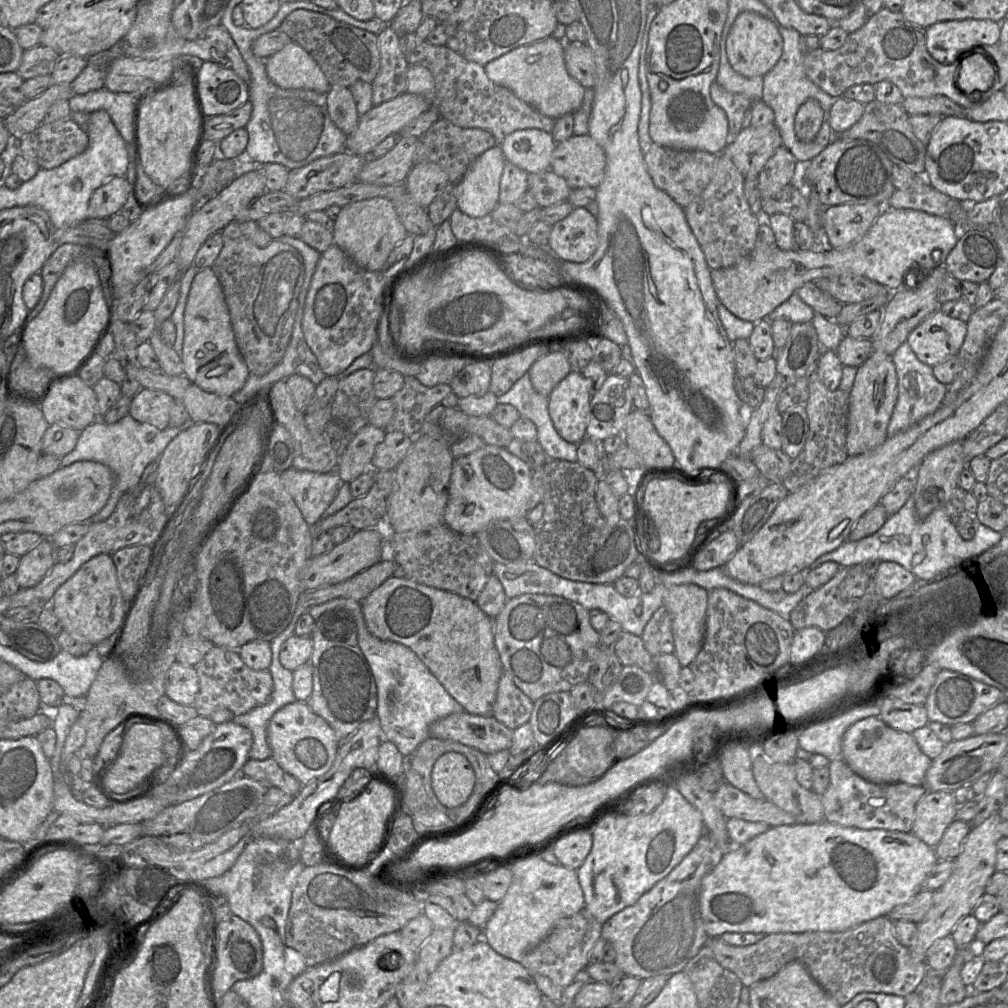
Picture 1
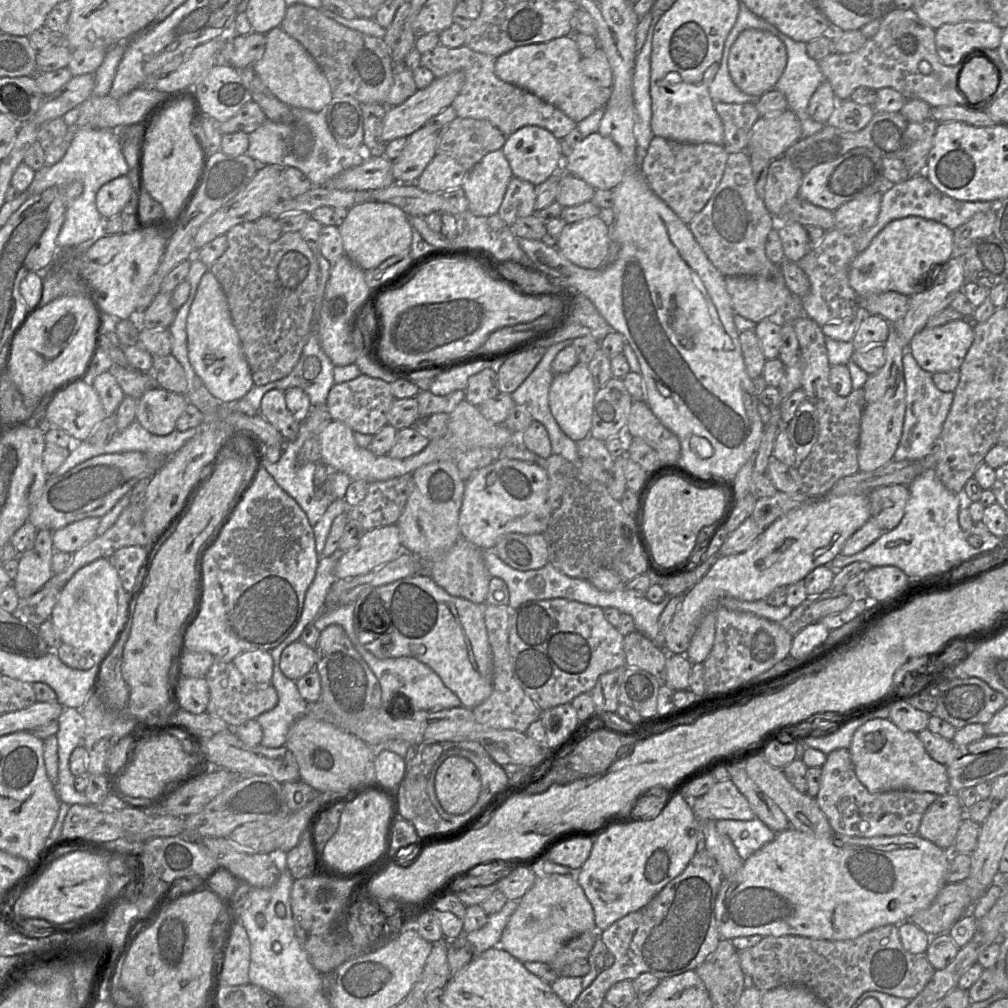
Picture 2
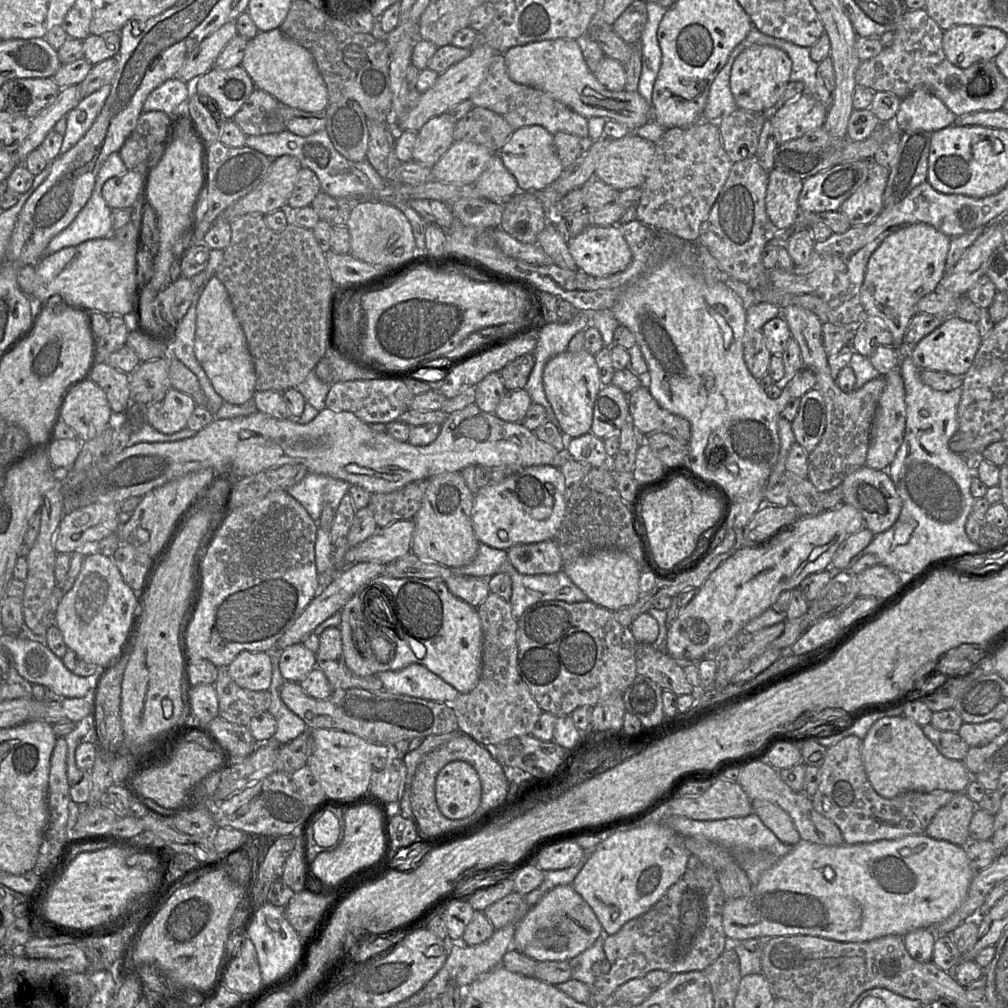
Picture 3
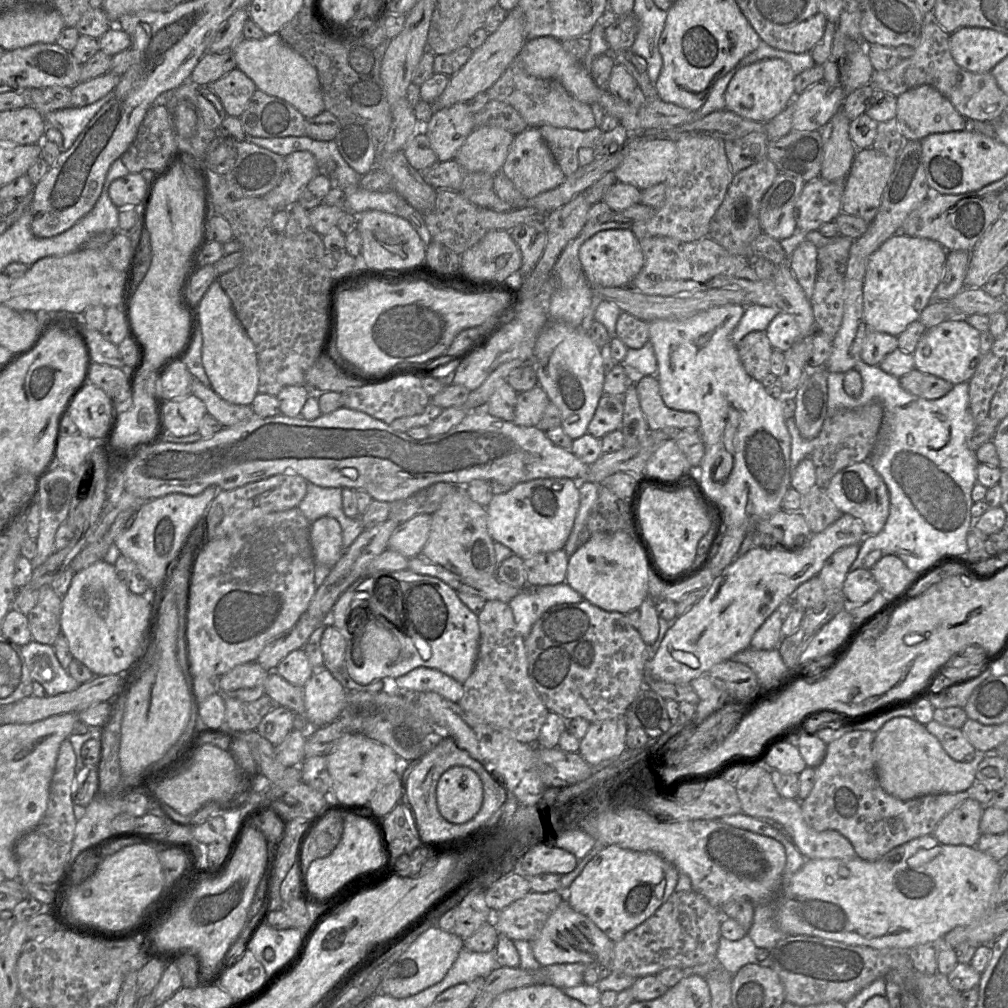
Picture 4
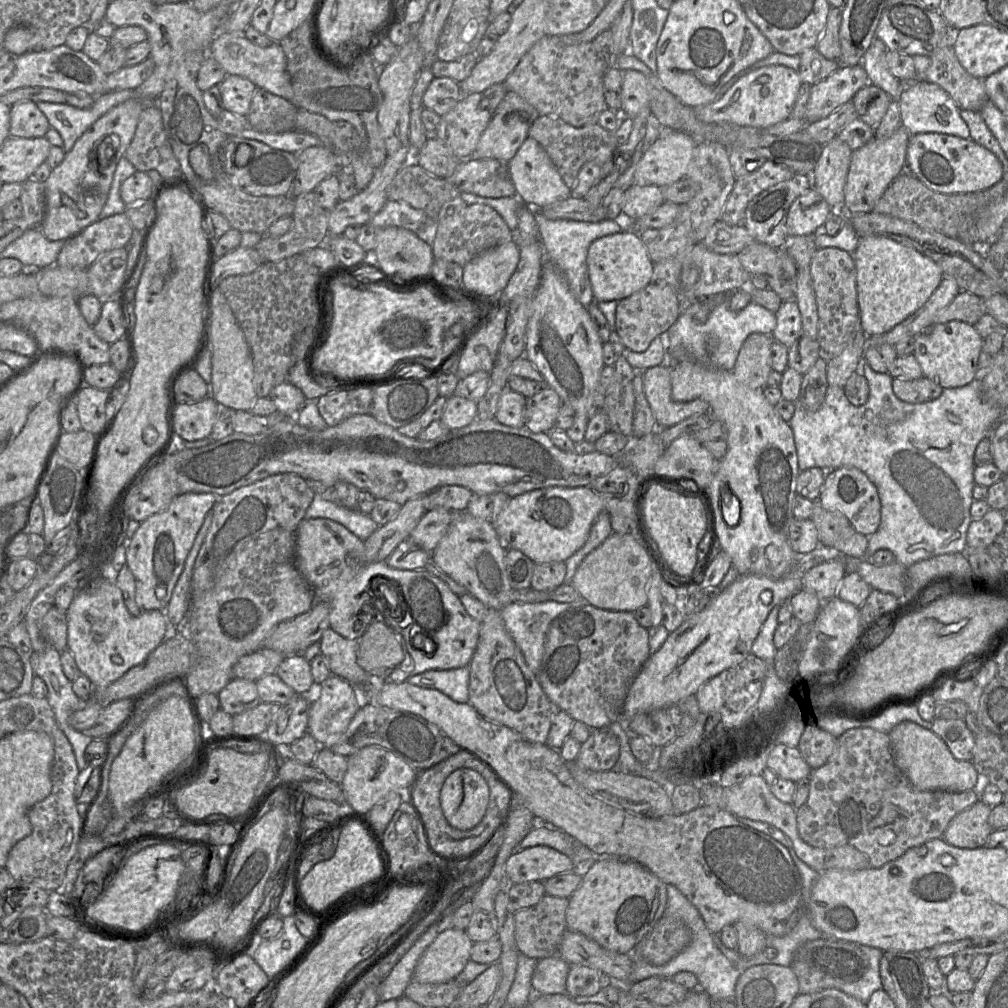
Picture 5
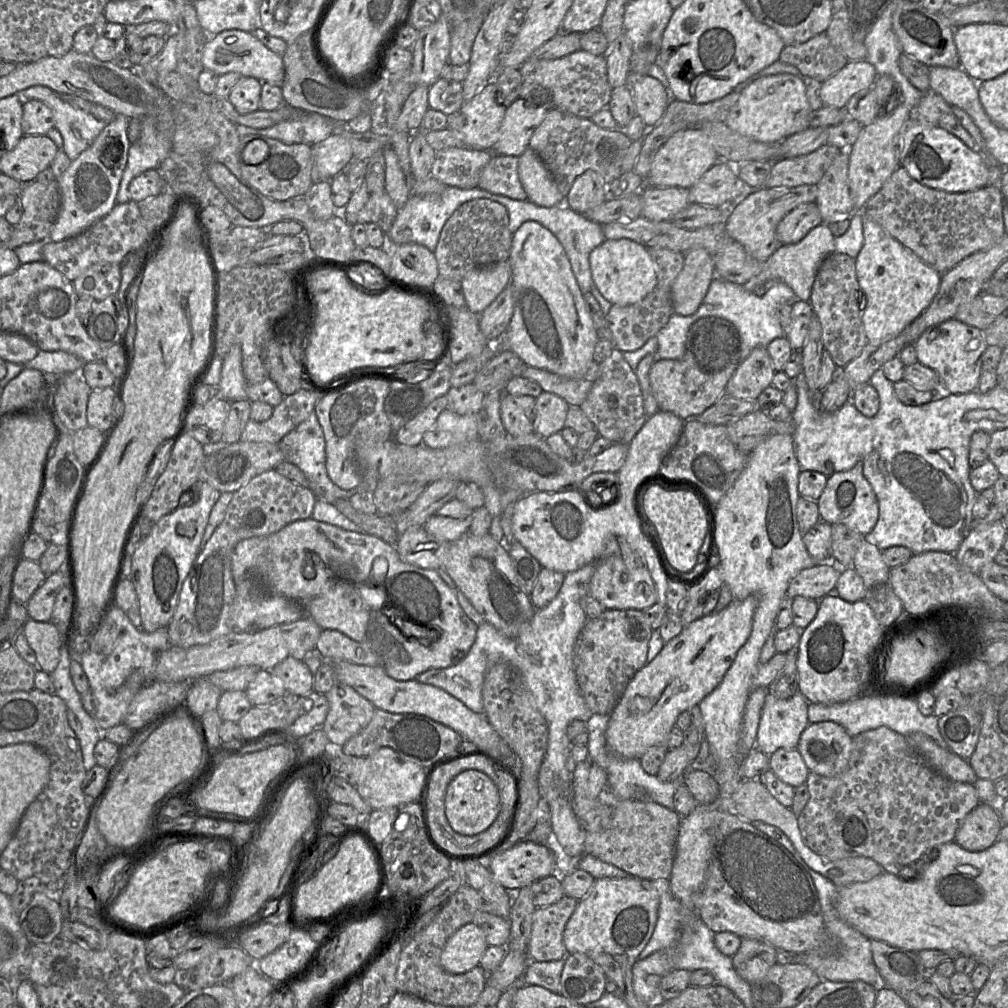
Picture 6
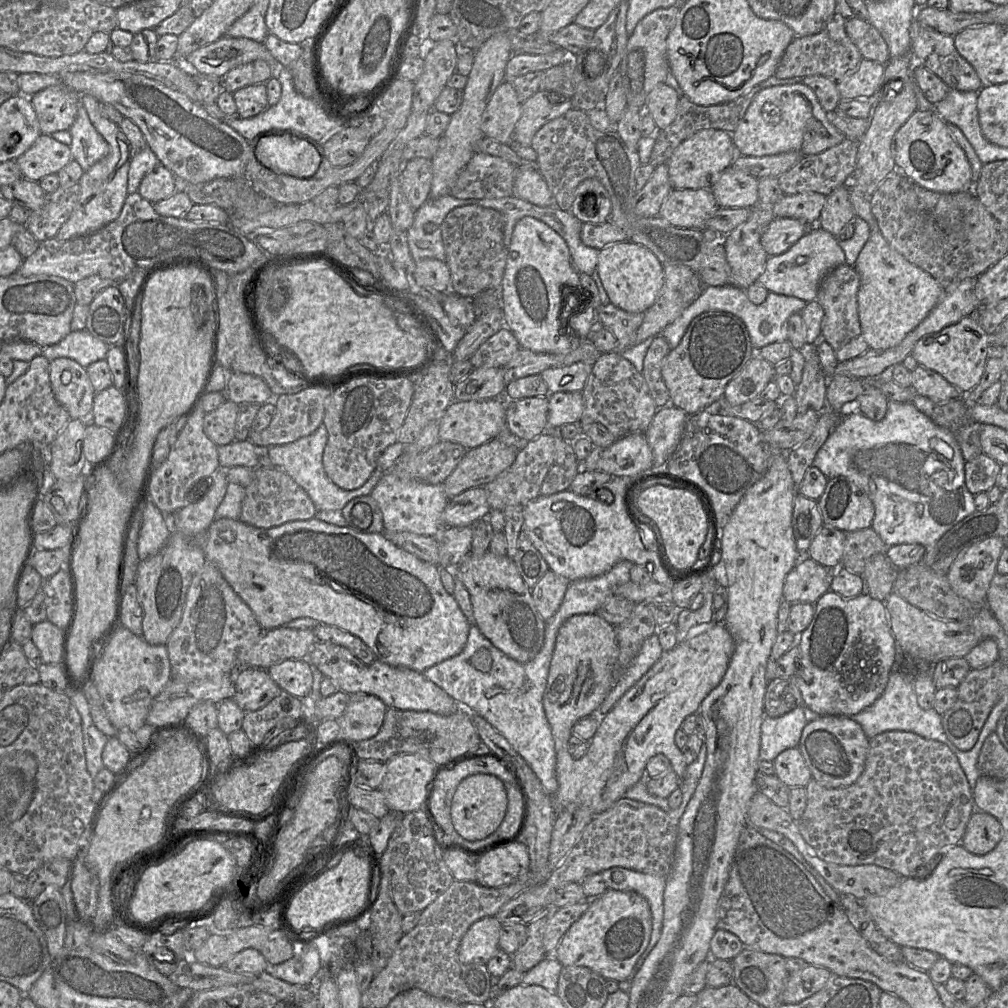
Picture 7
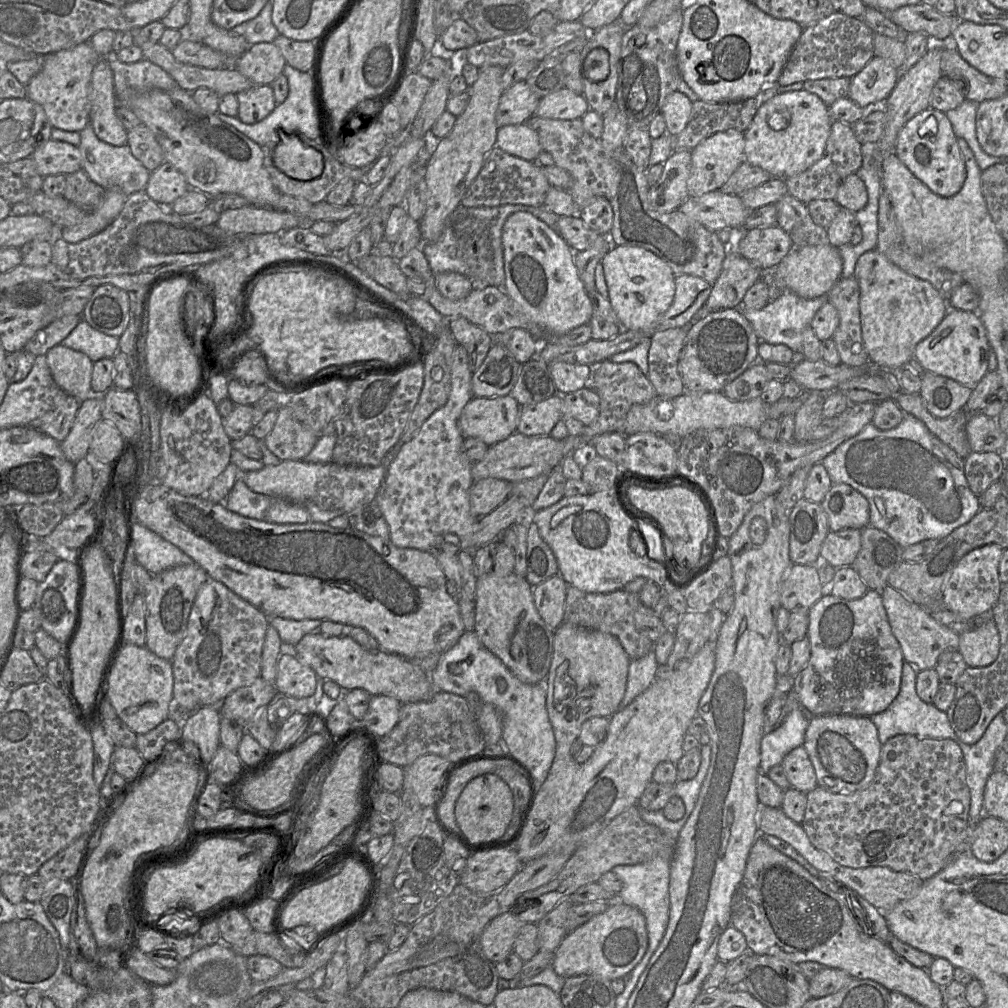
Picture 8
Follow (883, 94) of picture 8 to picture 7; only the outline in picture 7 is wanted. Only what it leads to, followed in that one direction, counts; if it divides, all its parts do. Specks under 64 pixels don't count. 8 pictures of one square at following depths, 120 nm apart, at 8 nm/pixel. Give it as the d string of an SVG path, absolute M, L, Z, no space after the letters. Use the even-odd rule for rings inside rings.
M862 59L858 66L837 82L841 100L872 97L882 91L885 64Z

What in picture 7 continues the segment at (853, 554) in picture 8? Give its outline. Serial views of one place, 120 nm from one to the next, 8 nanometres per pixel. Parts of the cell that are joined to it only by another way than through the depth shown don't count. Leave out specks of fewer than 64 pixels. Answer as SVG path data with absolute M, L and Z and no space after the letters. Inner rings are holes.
M823 526L807 551L807 556L829 570L836 570L842 561L846 533L833 527Z

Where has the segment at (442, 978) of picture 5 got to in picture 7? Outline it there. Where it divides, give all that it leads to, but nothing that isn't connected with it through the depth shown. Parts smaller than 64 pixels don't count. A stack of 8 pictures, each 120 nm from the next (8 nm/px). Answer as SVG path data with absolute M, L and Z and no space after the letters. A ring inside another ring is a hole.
M484 917L470 926L458 949L459 960L464 964L484 964L499 950L502 924L493 917Z

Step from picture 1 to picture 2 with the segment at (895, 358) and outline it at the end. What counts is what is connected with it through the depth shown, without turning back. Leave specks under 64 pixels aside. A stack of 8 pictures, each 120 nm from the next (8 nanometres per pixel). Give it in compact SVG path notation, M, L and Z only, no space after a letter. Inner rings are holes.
M908 349L903 353L902 365L906 408L901 439L893 456L895 461L922 459L932 451L954 398L953 392L943 392L936 387L932 374L918 365Z

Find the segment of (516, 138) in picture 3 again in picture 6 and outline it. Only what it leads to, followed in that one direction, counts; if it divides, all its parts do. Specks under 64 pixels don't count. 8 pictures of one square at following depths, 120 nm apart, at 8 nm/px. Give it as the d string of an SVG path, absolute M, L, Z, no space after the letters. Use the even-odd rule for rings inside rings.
M530 147L518 157L518 175L528 200L532 203L542 207L564 204L565 197L558 190L552 174Z

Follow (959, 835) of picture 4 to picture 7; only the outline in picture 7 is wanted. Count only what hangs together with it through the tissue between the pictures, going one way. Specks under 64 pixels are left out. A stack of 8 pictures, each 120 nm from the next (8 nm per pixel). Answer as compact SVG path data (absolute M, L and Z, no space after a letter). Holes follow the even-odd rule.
M975 810L959 845L974 855L982 856L991 852L1001 841L1002 836L1002 826L995 817Z

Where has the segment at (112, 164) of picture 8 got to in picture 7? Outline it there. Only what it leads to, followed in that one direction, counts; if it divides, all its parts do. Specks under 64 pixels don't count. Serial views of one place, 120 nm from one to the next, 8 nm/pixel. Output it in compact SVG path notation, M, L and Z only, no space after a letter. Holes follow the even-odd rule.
M81 96L76 119L68 131L72 137L70 149L73 159L81 165L84 171L109 153L110 146L91 123L81 102Z

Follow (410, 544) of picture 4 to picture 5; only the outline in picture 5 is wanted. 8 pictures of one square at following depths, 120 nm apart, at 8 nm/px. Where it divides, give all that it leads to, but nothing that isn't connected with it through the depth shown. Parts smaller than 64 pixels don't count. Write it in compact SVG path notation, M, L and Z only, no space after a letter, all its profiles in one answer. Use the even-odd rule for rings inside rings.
M443 508L426 511L408 539L431 553L448 531L455 514Z

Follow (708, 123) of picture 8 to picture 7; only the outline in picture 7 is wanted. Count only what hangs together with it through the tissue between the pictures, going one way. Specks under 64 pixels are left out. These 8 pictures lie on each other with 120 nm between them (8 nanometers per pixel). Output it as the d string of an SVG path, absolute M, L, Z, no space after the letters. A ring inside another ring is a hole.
M757 84L751 89L751 91L731 102L710 106L697 105L693 103L686 95L680 96L674 121L668 127L660 129L654 134L655 144L651 152L649 164L656 167L662 163L665 163L682 141L700 130L720 129L729 133L734 132L740 120L745 115L746 110L751 104L753 98L761 90L763 89L759 88Z

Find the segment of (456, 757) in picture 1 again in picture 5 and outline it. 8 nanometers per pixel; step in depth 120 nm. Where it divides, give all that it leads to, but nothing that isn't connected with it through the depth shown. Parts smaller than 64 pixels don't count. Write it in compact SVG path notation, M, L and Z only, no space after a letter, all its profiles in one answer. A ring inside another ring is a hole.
M459 768L444 781L440 804L447 822L459 830L470 830L483 819L489 803L489 787L481 774Z

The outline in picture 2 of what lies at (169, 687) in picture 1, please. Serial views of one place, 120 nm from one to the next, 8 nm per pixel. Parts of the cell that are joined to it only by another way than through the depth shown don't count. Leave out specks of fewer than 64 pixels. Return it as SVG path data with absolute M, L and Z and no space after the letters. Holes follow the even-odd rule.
M181 672L174 676L174 704L192 714L206 712L210 692L205 678L187 678Z

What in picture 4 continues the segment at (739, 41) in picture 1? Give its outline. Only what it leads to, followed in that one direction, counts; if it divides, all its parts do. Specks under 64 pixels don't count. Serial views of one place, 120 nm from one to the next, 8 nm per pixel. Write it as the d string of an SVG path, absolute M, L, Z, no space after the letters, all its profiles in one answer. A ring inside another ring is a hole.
M763 59L736 72L725 92L725 109L746 119L765 122L777 116L789 105L795 95L795 73L791 65L780 59Z

